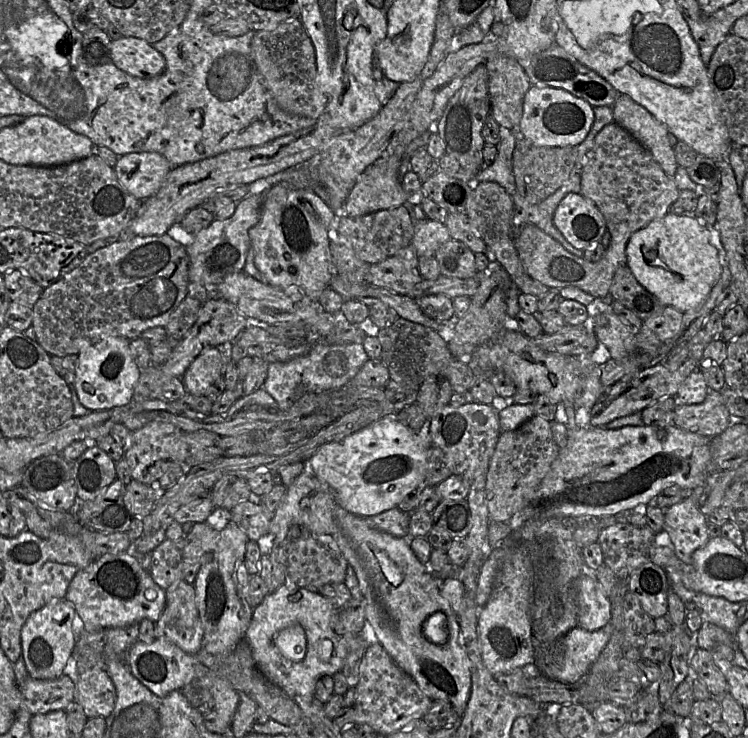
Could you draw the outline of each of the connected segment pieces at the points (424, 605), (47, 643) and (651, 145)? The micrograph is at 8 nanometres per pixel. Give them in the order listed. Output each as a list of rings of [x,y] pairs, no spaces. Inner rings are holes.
[[[309,461],[305,463],[302,474],[287,487],[283,500],[273,513],[264,544],[287,538],[292,525],[299,525],[316,534],[330,535],[336,540],[355,571],[366,601],[366,632],[382,645],[392,660],[416,681],[429,698],[449,703],[463,716],[472,679],[459,618],[449,601],[441,595],[426,565],[413,553],[409,540],[378,530],[367,522],[366,517],[343,508],[331,489],[311,472]],[[436,612],[442,612],[446,617],[449,635],[444,644],[431,642],[423,633],[424,622]]]
[[[65,598],[46,604],[28,617],[21,630],[21,657],[28,676],[50,680],[68,673],[77,640],[77,627],[80,627],[78,619],[74,606]]]
[[[619,94],[612,107],[614,123],[641,143],[664,172],[673,178],[678,164],[668,128],[628,95]]]

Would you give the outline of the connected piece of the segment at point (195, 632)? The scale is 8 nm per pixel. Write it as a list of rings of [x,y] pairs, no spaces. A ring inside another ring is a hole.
[[[179,580],[165,590],[166,605],[155,623],[155,639],[169,641],[188,654],[201,650],[203,627],[194,585]]]

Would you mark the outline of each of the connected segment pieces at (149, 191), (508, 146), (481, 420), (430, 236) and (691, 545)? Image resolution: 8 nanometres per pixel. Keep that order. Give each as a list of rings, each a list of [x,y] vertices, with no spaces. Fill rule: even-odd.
[[[134,152],[119,156],[113,168],[118,181],[130,194],[146,200],[157,193],[173,167],[157,152]]]
[[[501,126],[501,141],[498,144],[498,155],[494,162],[483,168],[471,179],[473,185],[484,182],[496,182],[511,195],[516,192],[513,174],[513,152],[517,143],[516,134]]]
[[[478,402],[460,406],[447,404],[430,420],[430,442],[440,447],[452,474],[461,475],[469,481],[486,473],[501,434],[499,412],[492,404]]]
[[[425,219],[416,221],[411,244],[414,246],[418,258],[434,256],[438,248],[451,239],[445,223]]]
[[[687,498],[666,509],[663,531],[668,533],[676,556],[688,564],[693,553],[710,540],[707,516]]]

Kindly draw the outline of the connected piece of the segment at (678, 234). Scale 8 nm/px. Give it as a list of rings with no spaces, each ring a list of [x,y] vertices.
[[[668,212],[633,233],[626,246],[626,265],[639,284],[656,296],[665,307],[673,307],[682,313],[698,308],[707,299],[722,274],[722,264],[718,250],[712,243],[712,235],[695,217],[694,212],[689,216]]]

